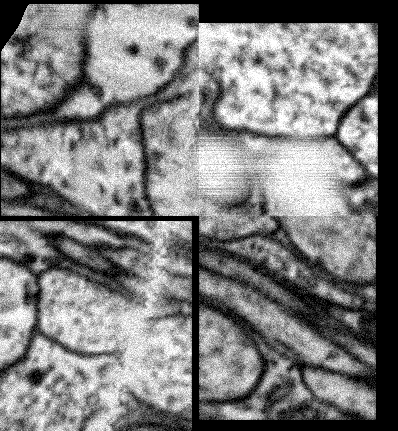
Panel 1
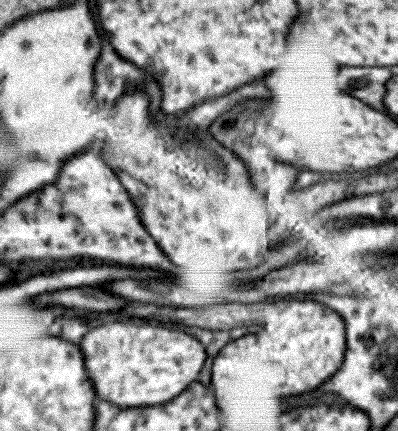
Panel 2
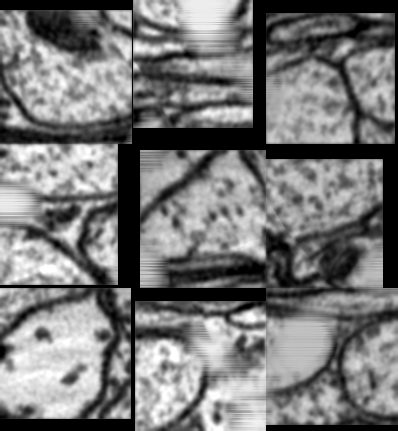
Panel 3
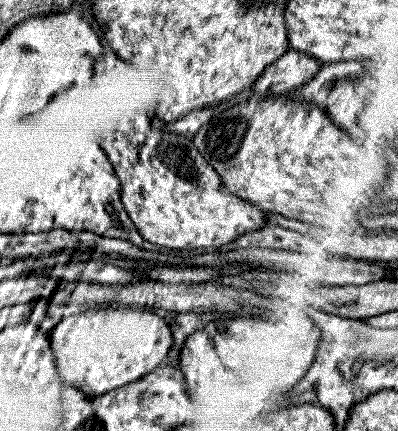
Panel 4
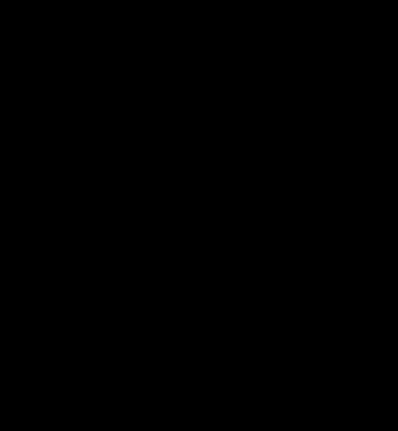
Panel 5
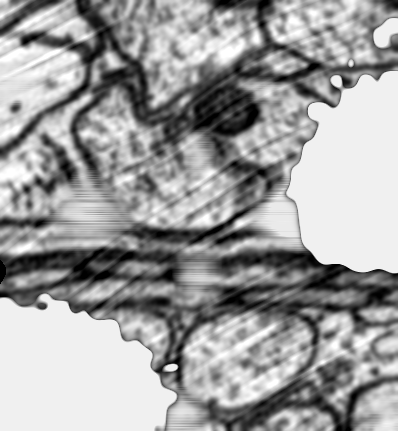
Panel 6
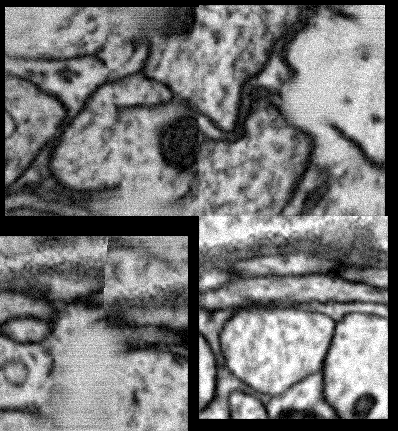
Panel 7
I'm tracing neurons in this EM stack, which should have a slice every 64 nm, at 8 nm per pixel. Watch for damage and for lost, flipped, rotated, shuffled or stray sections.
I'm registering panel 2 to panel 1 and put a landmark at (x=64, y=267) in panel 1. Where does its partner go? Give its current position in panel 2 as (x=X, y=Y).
(x=108, y=322)

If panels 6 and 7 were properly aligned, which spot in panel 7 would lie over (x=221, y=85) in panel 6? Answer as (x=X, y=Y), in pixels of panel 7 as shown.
(x=183, y=115)

